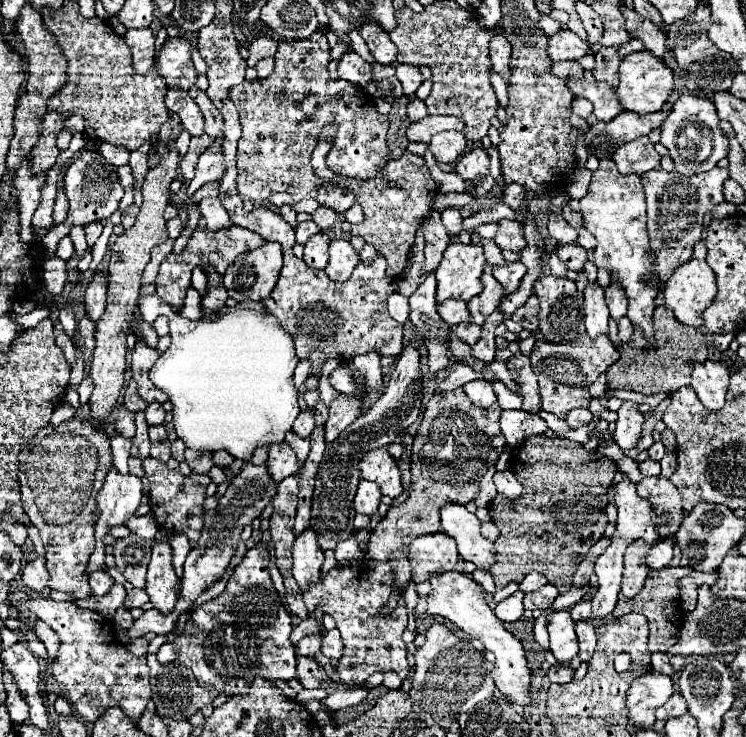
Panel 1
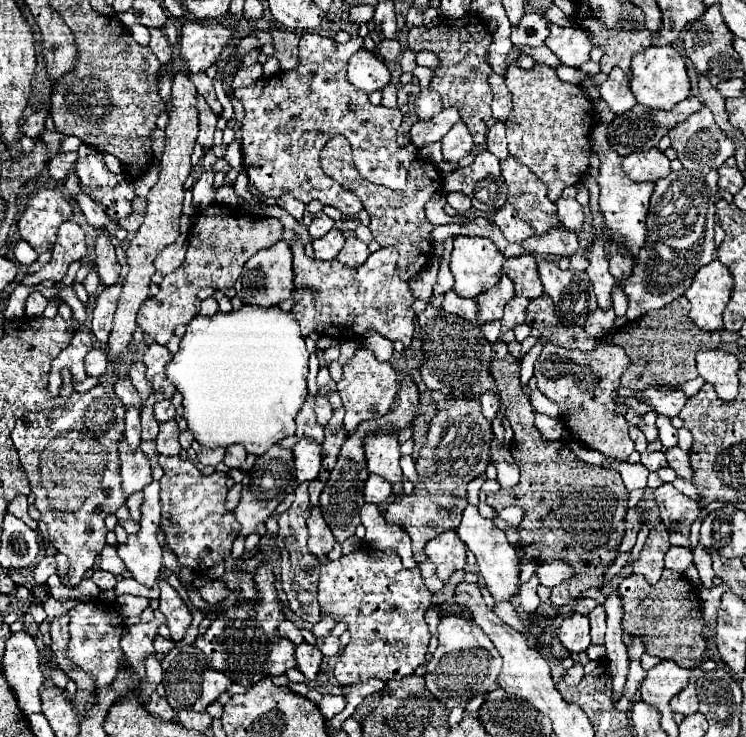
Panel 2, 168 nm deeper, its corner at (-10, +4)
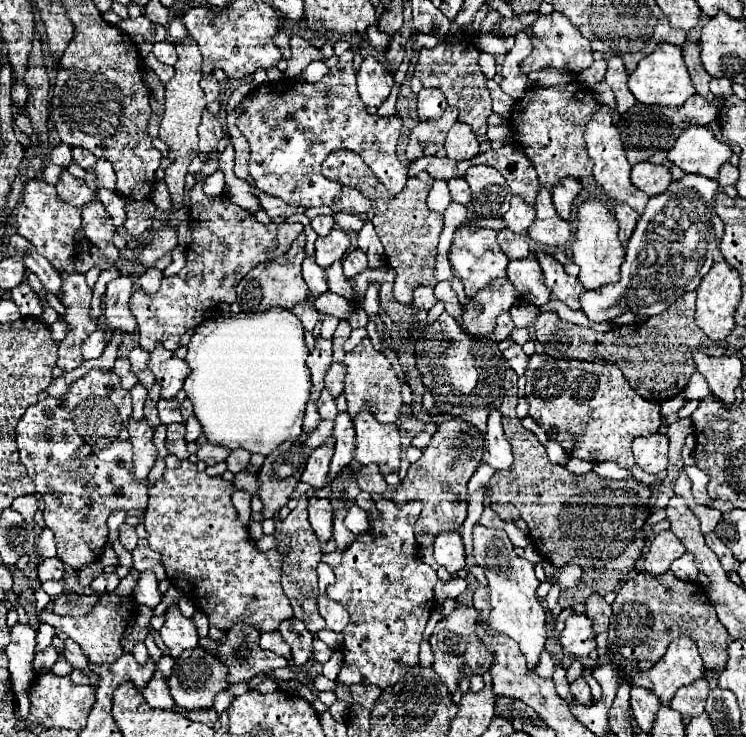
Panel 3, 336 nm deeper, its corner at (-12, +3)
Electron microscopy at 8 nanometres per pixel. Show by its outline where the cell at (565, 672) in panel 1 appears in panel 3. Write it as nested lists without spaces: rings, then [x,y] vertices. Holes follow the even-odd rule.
[[[578,678],[572,686],[570,686],[570,692],[572,696],[582,704],[582,706],[592,706],[594,700],[592,700],[592,694],[590,694],[590,686],[584,678]]]

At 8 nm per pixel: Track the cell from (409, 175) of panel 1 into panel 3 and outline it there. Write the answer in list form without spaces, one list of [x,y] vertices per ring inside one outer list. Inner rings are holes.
[[[350,150],[332,152],[322,164],[322,174],[328,180],[340,182],[340,184],[350,184],[352,188],[362,192],[372,202],[368,220],[374,224],[376,234],[380,236],[380,242],[382,242],[384,254],[386,254],[386,264],[396,272],[394,298],[398,302],[410,304],[412,292],[418,286],[436,286],[434,260],[436,260],[436,246],[438,246],[438,238],[444,228],[444,222],[442,222],[440,212],[432,212],[426,206],[426,196],[434,182],[432,176],[420,174],[416,178],[410,178],[406,182],[404,190],[394,192],[394,190],[388,190],[376,178],[376,174],[362,162],[362,158]]]

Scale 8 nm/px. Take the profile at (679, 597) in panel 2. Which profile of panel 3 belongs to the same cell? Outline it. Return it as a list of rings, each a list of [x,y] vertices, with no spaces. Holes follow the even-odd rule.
[[[670,570],[662,576],[640,572],[624,582],[612,604],[608,634],[608,652],[620,654],[630,662],[658,662],[674,638],[688,634],[698,644],[708,670],[726,666],[728,632],[718,620],[714,606],[708,602],[706,590],[700,584],[678,580]]]

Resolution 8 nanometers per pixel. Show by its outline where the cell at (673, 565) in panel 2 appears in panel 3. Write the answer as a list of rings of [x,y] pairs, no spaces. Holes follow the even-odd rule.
[[[686,552],[682,558],[672,562],[670,570],[674,572],[676,578],[680,578],[684,582],[696,582],[696,578],[698,578],[698,568],[696,568],[694,556],[690,552]]]

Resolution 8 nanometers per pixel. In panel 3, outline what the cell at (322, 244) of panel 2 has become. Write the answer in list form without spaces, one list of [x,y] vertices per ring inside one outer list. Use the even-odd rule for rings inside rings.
[[[332,230],[332,234],[316,240],[316,264],[322,268],[332,266],[336,260],[342,260],[350,248],[350,238],[342,230]]]

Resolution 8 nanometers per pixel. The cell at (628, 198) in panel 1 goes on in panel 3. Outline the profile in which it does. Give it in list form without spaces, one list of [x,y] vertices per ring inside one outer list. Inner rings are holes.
[[[600,104],[598,110],[592,114],[592,118],[586,126],[586,132],[584,132],[584,140],[586,140],[586,150],[588,150],[590,158],[594,160],[594,178],[604,188],[608,198],[614,202],[626,202],[636,212],[642,212],[646,202],[648,202],[648,196],[642,190],[636,190],[630,182],[630,168],[632,166],[626,160],[626,150],[622,146],[620,132],[612,124],[612,110],[606,104]]]

